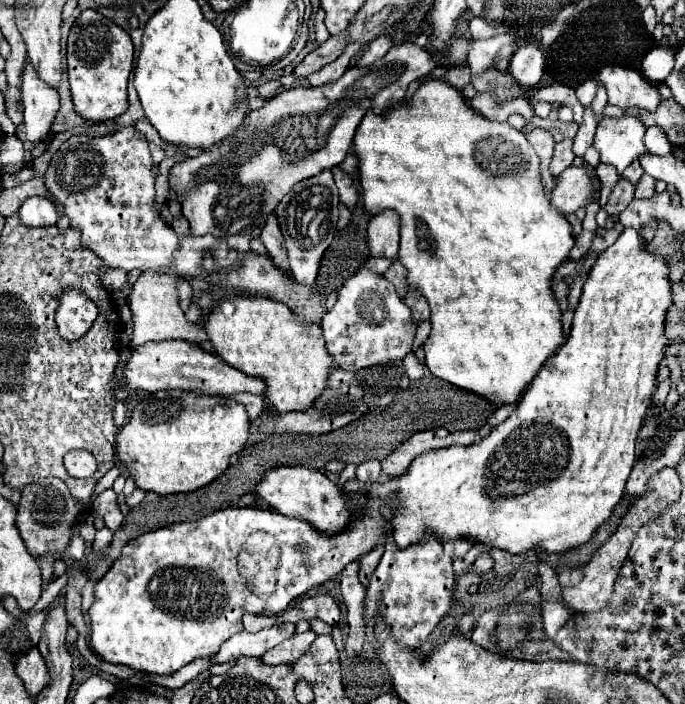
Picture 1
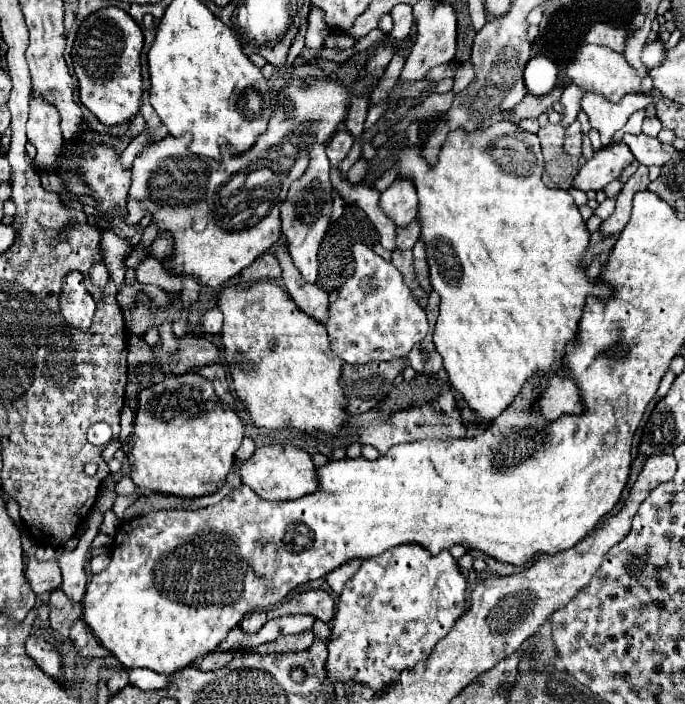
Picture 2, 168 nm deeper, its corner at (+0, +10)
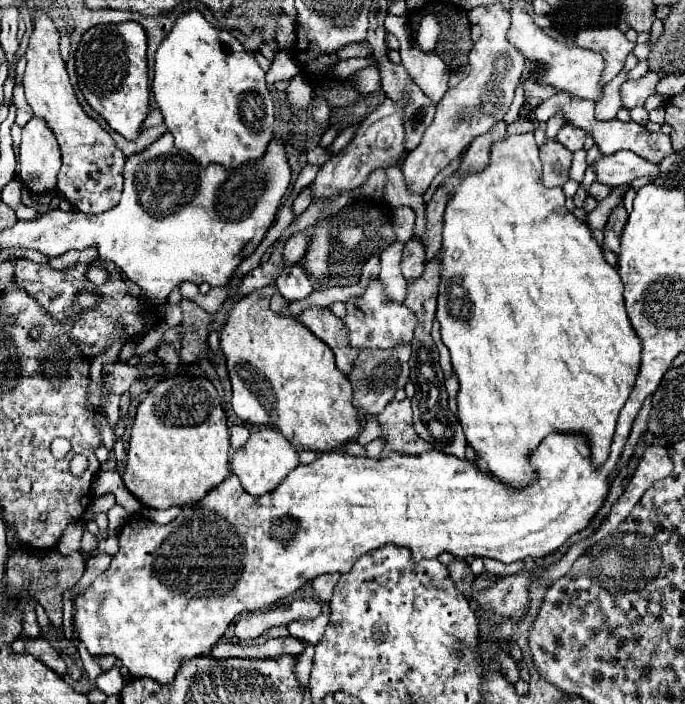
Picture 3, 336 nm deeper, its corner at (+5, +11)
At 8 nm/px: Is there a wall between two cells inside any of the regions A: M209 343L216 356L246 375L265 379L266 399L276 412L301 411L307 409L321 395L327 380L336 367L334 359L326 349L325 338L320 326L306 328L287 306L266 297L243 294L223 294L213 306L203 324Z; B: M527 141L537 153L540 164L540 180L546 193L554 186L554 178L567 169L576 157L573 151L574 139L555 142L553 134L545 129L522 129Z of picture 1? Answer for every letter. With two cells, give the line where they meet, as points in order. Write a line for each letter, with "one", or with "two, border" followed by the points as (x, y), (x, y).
A: one
B: two, border (556, 142), (549, 162), (549, 172), (554, 177)

